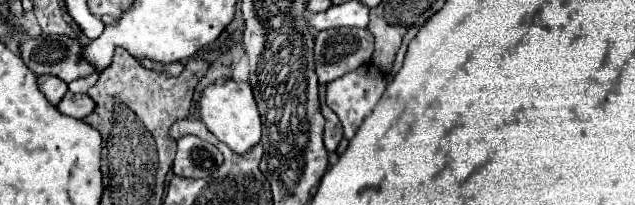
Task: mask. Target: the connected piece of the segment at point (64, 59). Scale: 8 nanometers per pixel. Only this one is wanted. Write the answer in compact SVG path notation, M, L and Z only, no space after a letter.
M65 34L25 40L21 46L21 58L37 76L53 74L63 82L87 78L97 72L93 64L83 60L83 46L79 40Z

